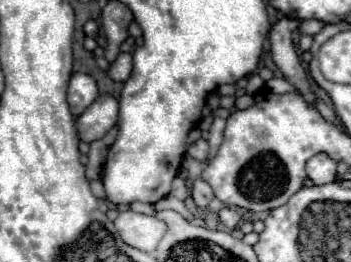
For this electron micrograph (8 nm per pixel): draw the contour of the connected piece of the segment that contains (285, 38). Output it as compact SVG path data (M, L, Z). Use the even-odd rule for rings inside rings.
M279 19L275 25L271 25L269 41L271 41L271 57L275 65L283 71L285 79L289 79L305 97L305 101L315 101L315 95L309 89L303 65L299 61L299 55L295 53L295 45L291 39L293 29L297 29L295 19Z

